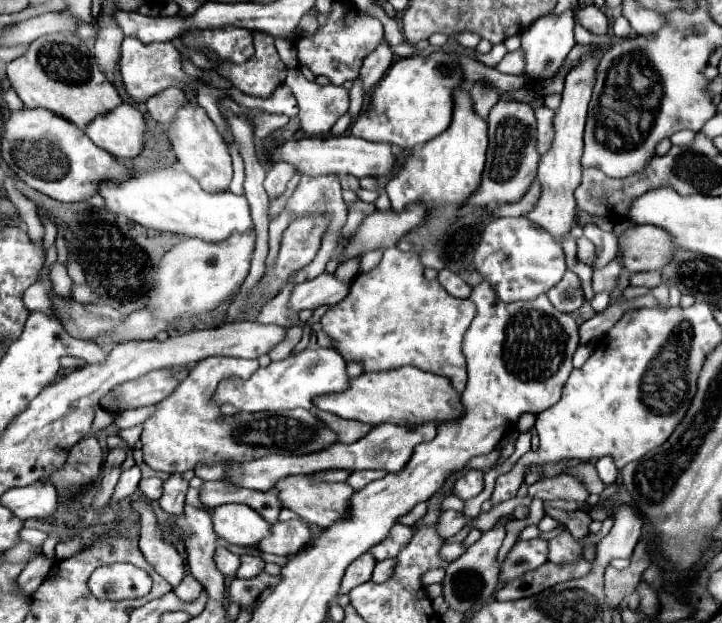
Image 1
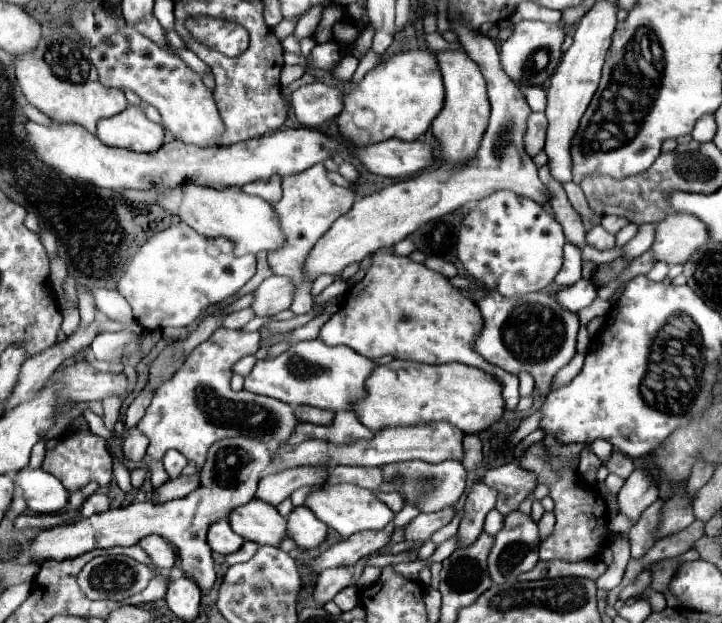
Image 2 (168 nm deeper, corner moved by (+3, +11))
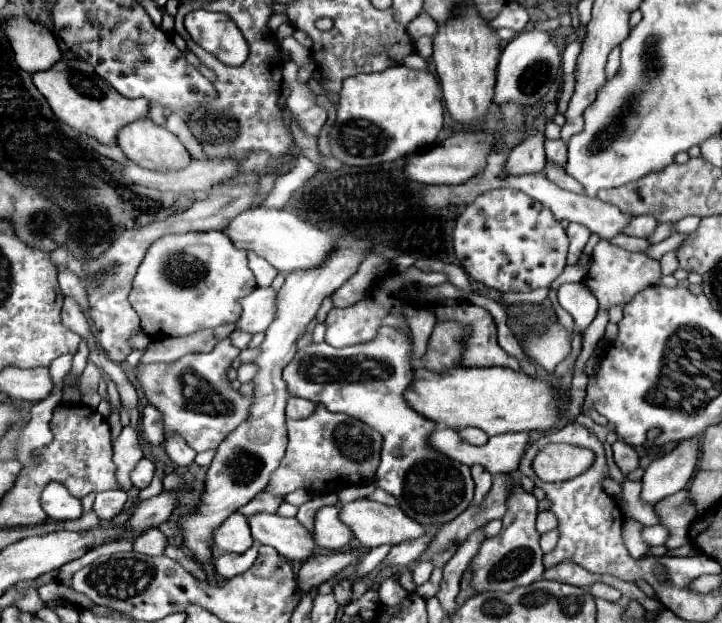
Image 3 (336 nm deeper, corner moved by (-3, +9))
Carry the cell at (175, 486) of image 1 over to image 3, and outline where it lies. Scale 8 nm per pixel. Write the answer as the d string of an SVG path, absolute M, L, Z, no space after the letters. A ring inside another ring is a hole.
M170 434L166 440L164 440L164 448L166 448L166 454L170 456L170 460L176 464L176 466L190 466L194 462L194 456L196 452L184 442L182 436L178 434Z

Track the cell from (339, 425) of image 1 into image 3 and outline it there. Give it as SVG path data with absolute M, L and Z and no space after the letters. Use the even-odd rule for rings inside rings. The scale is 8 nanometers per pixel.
M290 396L290 398L288 398L288 406L286 406L286 416L288 416L288 418L308 418L314 408L316 408L316 406L314 406L310 400Z

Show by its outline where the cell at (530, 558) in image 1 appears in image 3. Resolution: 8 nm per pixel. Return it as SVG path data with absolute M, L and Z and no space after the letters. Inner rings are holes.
M520 484L510 486L510 494L506 500L506 514L502 518L502 530L486 538L478 550L478 554L470 560L470 572L472 580L470 586L476 592L488 592L488 590L498 590L498 592L512 592L518 586L530 586L532 582L540 580L544 574L544 564L542 556L544 552L540 550L540 534L534 526L536 514L538 514L538 500L526 492Z

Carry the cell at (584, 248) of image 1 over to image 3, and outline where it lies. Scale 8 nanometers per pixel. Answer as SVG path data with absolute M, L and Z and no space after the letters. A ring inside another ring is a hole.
M620 234L616 236L614 240L610 240L612 244L618 244L630 252L646 252L652 244L646 240L646 238L634 238L634 236L626 236L626 234Z

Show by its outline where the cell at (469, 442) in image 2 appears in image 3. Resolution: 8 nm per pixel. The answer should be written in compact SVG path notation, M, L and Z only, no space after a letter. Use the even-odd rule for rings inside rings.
M468 426L468 428L458 428L456 432L458 432L466 442L476 444L476 446L480 446L480 444L488 442L488 436L486 436L480 428L472 428L472 426Z

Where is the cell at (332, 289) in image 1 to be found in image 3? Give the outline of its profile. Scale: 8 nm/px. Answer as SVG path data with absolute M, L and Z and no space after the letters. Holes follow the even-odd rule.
M256 288L252 294L240 300L242 314L236 322L238 330L246 330L250 334L264 332L274 318L274 300L276 292L268 288Z

